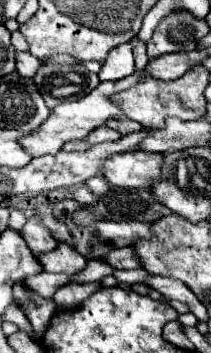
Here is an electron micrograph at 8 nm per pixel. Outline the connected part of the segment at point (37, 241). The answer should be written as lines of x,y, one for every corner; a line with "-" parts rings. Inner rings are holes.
30,218
24,224
22,238
26,240
26,244
30,246
30,252
34,256
44,254
44,252
52,252
56,248
54,238
50,238
50,232
46,232
46,228
42,226
42,222
38,218

